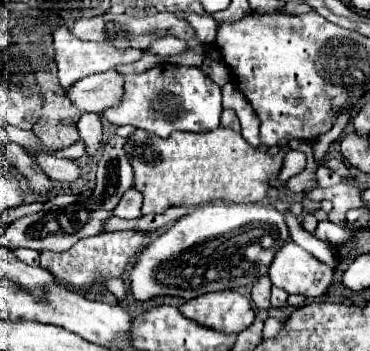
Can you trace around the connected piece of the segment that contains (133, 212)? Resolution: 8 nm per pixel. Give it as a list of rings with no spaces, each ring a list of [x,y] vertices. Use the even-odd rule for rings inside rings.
[[[130,188],[128,192],[124,192],[124,196],[120,198],[120,202],[112,210],[112,214],[122,220],[136,220],[142,216],[140,206],[142,206],[142,194],[136,188]]]

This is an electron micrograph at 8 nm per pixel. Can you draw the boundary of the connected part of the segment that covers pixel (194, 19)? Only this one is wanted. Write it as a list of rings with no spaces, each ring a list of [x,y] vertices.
[[[178,14],[178,16],[180,16],[180,18],[186,18],[186,20],[192,24],[192,28],[194,28],[197,37],[202,42],[213,43],[215,41],[218,24],[211,15]]]

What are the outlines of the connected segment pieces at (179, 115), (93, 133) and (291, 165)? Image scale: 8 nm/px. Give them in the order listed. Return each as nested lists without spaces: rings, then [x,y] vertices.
[[[160,64],[142,74],[124,76],[124,80],[126,92],[122,104],[106,110],[104,114],[104,118],[108,118],[114,126],[130,124],[134,128],[154,132],[160,138],[168,138],[174,130],[210,132],[220,126],[222,116],[220,86],[214,84],[200,68]]]
[[[84,112],[82,118],[78,120],[78,132],[80,132],[80,138],[86,142],[86,154],[94,156],[102,148],[102,140],[104,140],[100,116]]]
[[[289,150],[288,154],[286,154],[286,158],[284,158],[284,166],[282,166],[282,170],[280,170],[280,174],[278,174],[278,178],[280,178],[280,182],[288,182],[288,178],[292,178],[292,176],[296,176],[296,174],[300,174],[302,170],[304,170],[304,166],[306,166],[306,156],[300,151]]]

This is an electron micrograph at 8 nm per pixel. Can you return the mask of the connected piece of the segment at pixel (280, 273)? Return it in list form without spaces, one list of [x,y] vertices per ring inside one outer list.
[[[288,242],[278,250],[268,274],[272,284],[288,294],[320,298],[332,284],[334,268],[326,266],[298,244]]]

